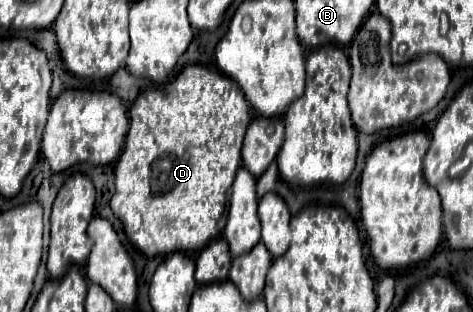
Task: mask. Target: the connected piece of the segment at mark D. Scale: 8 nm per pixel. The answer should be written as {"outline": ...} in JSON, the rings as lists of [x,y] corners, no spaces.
{"outline":[[[189,64],[167,86],[143,90],[131,104],[129,118],[131,128],[125,148],[115,164],[115,194],[109,202],[113,214],[123,222],[129,240],[145,256],[201,252],[223,232],[227,194],[241,166],[241,144],[251,112],[239,84],[219,70]]]}

